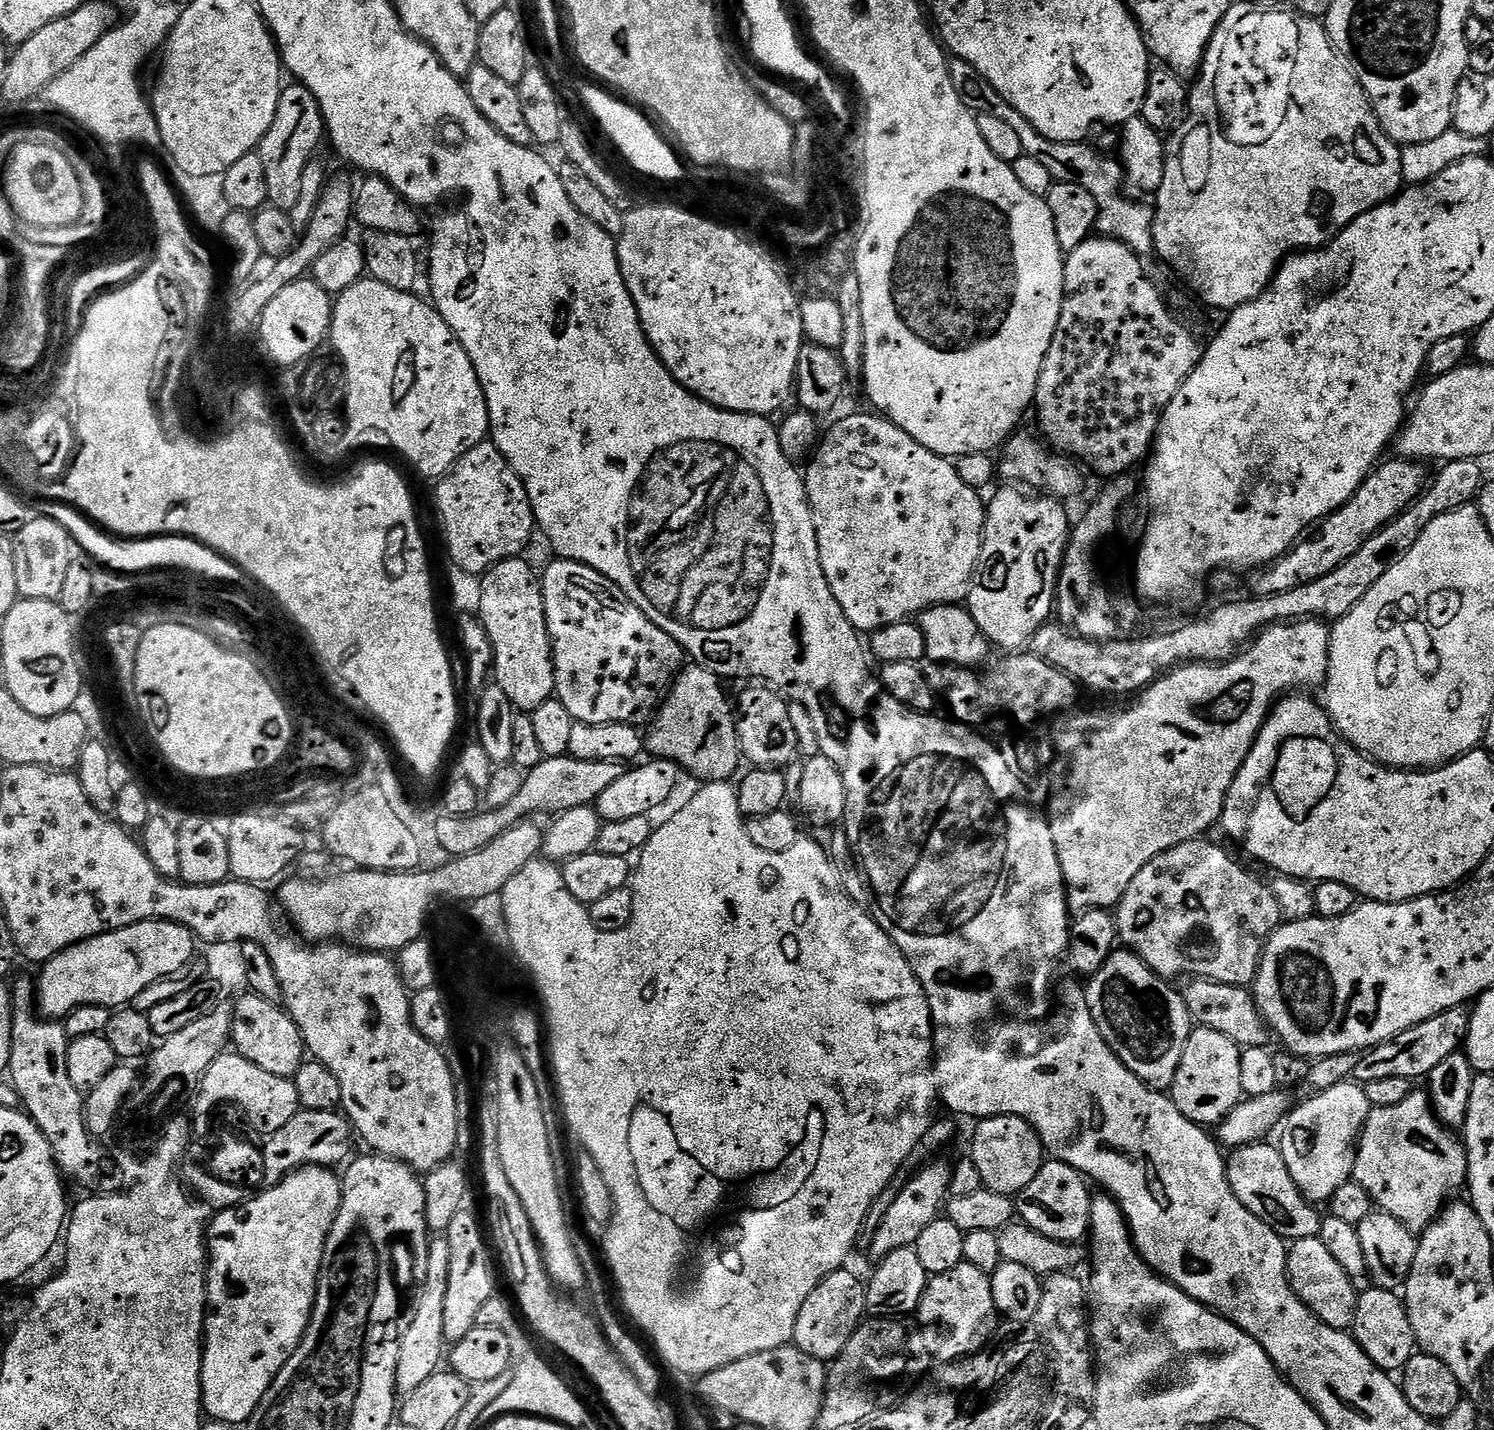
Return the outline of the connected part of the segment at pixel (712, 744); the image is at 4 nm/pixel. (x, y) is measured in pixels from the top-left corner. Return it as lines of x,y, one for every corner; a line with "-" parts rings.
699,666
681,667
677,677
672,681
662,703
657,707
650,723
646,728
646,752
649,757
657,760
672,760
677,768
697,776
700,782
713,780
731,781
736,771
741,771
742,757
738,746
738,734
736,733
736,713
733,701
728,701
724,693
725,681
715,676
709,668

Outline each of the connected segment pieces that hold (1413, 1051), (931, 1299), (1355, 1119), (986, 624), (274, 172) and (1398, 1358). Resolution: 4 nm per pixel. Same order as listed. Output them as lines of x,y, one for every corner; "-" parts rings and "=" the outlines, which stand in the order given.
1468,1004
1450,1006
1450,1010
1442,1010
1442,1014
1434,1014
1434,1018
1426,1018
1426,1022
1418,1022
1410,1026
1410,1030
1402,1030
1394,1038
1382,1042
1377,1048
1367,1049
1359,1057
1355,1079
1361,1085
1369,1084
1374,1078
1392,1078
1401,1076
1413,1082
1423,1081
1450,1054
1461,1051
1468,1038
1472,1010
=
959,1264
946,1274
931,1277
920,1299
918,1327
929,1357
936,1362
963,1360
989,1347
998,1327
991,1275
978,1266
=
1343,1082
1310,1096
1305,1104
1297,1108
1295,1105
1289,1111
1278,1132
1278,1147
1300,1193
1310,1202
1327,1202
1338,1186
1352,1179
1354,1145
1368,1118
1370,1105
1363,1087
1356,1082
=
1016,486
1004,487
1008,488
997,487
991,493
992,501
989,499
986,504
984,541
972,575
966,607
989,645
1008,648
1004,650
1024,650
1031,645
1032,635
1043,624
1049,623
1053,615
1056,583
1060,580
1060,568
1064,565
1064,555
1068,549
1070,519
1057,497
1029,494
=
292,82
289,85
289,88
287,85
280,89
278,110
274,114
274,122
270,122
270,130
266,130
266,138
262,138
258,149
262,158
262,166
266,170
268,204
273,208
280,208
286,213
294,206
294,202
298,202
298,190
302,190
302,170
306,170
306,164
319,153
316,151
319,150
320,143
325,143
326,140
326,129
322,110
318,106
318,98
314,98
314,94
310,94
310,90
305,84
=
1369,1286
1359,1293
1350,1332
1360,1343
1364,1353
1383,1372
1389,1374
1399,1373
1418,1352
1414,1330
1410,1326
1410,1318
1408,1311
1404,1309
1403,1299
1390,1288

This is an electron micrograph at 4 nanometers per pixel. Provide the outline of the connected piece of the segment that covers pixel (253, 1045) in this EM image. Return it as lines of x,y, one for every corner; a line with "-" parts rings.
244,994
240,1001
235,1001
231,1043
234,1048
236,1044
235,1051
254,1062
254,1066
262,1066
262,1070
279,1076
295,1077
296,1071
306,1059
304,1039
300,1037
298,1026
280,1004
271,1004
261,996

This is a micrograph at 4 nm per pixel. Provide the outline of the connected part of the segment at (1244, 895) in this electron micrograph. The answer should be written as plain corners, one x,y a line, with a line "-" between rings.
1201,838
1190,842
1182,842
1162,854
1158,854
1150,862
1146,862
1146,866
1142,866
1142,870
1138,870
1134,882
1130,882
1126,894
1120,899
1119,905
1115,909
1114,915
1119,943
1127,951
1135,952
1142,958
1142,962
1146,962
1146,966
1150,966
1159,976
1165,978
1173,978
1172,976
1184,976
1183,978
1205,976
1208,980
1217,980
1223,984
1251,985
1252,981
1256,979
1260,956
1264,953
1264,943
1280,927
1282,917
1278,906
1278,898
1274,898
1271,887
1265,881
1263,884
1258,877
1251,876
1230,853
1231,851
1219,848
1217,844
1209,844
1207,839

